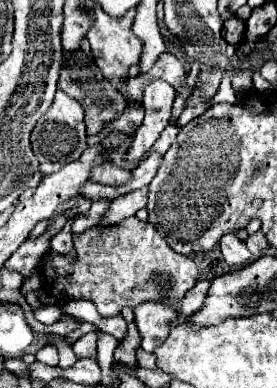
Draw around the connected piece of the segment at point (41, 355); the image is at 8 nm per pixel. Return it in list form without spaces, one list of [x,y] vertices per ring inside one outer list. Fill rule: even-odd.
[[[46,344],[36,352],[36,360],[48,364],[48,366],[58,366],[58,350],[52,344]]]

